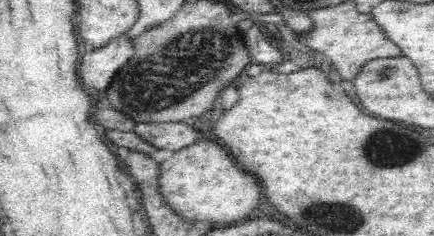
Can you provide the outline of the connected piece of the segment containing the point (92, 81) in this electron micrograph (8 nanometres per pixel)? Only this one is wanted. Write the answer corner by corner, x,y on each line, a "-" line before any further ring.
123,33
107,44
88,50
79,66
80,76
87,90
105,90
113,82
119,69
133,56
133,38

